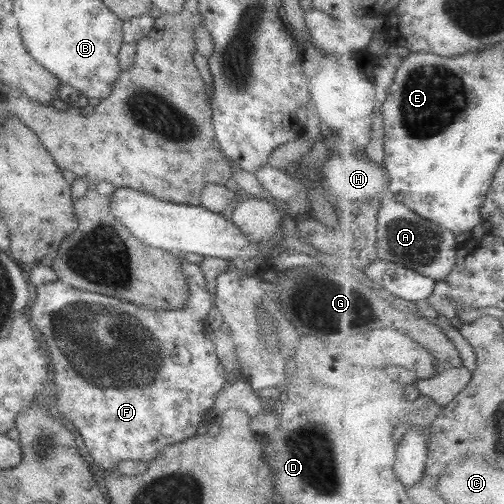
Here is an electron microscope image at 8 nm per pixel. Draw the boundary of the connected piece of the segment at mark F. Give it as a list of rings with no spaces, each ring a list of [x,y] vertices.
[[[192,253],[185,254],[185,257],[181,260],[181,273],[187,283],[189,295],[186,306],[173,311],[156,311],[155,309],[145,308],[145,305],[135,305],[135,300],[133,302],[121,302],[121,300],[117,300],[115,297],[107,297],[95,292],[71,288],[71,286],[67,286],[57,279],[54,282],[33,287],[36,298],[35,303],[29,310],[28,322],[38,331],[41,341],[50,355],[53,365],[56,408],[72,422],[75,430],[79,432],[82,438],[83,444],[87,449],[87,454],[101,468],[116,472],[119,463],[129,459],[149,463],[159,455],[159,451],[163,451],[170,444],[181,442],[182,440],[195,436],[197,427],[200,426],[201,420],[205,417],[206,410],[213,405],[215,396],[223,389],[223,383],[228,379],[226,373],[223,371],[220,360],[215,354],[214,344],[208,334],[203,331],[203,323],[201,323],[207,318],[211,304],[211,297],[206,289],[204,277],[198,266],[202,260],[203,257],[201,255]]]

